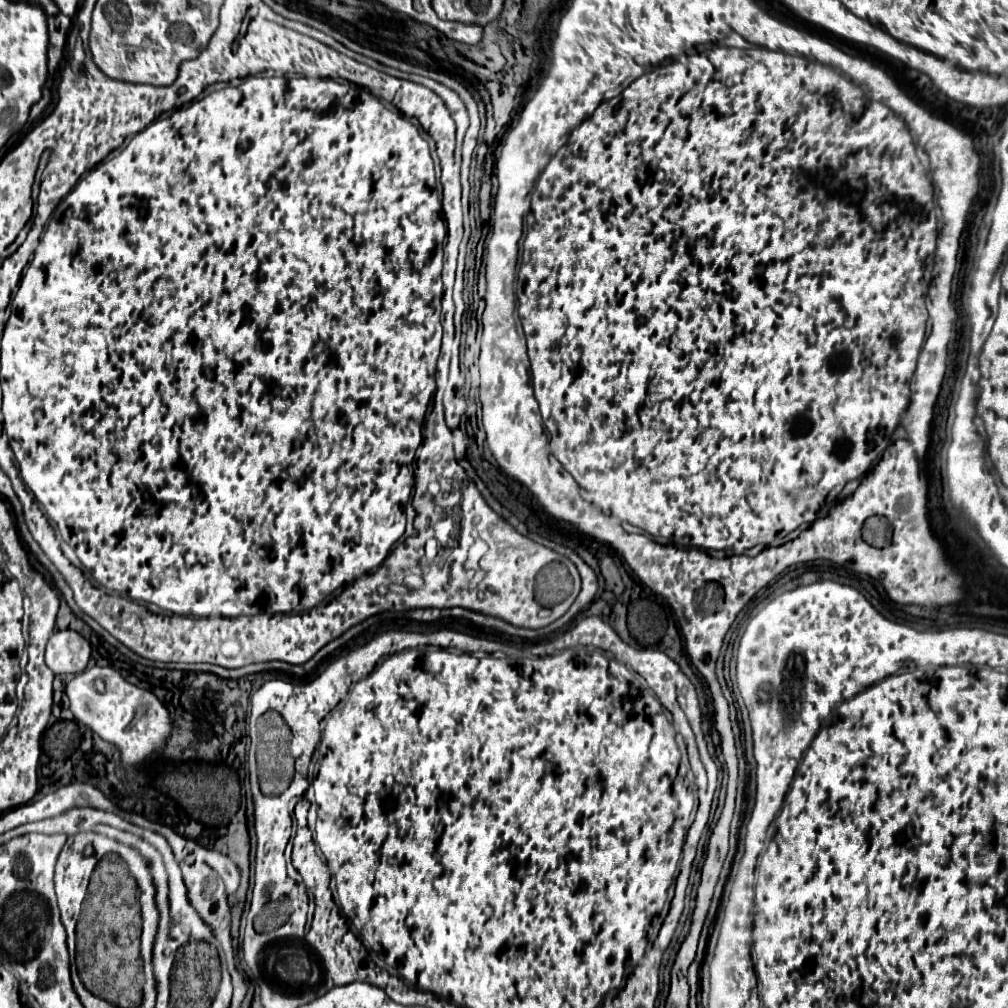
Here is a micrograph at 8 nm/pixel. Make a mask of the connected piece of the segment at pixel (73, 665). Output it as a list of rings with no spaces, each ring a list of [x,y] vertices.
[[[56,631],[46,645],[46,665],[54,673],[80,673],[90,659],[90,643],[76,631]]]

